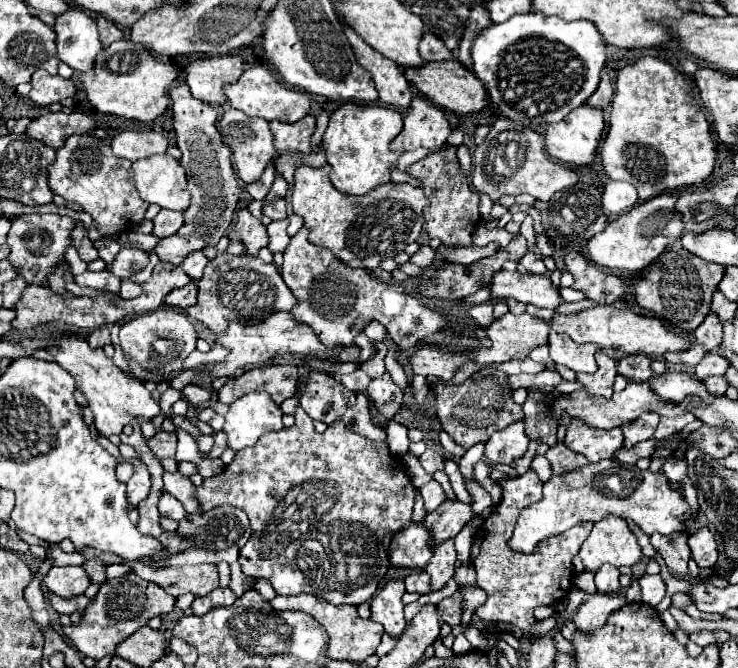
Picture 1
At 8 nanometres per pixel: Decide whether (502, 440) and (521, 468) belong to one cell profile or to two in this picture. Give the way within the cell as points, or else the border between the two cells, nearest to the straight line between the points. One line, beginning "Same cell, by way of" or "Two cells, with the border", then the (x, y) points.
Two cells, with the border (514, 467), (514, 460), (516, 458), (521, 458), (527, 452), (529, 443), (532, 440)

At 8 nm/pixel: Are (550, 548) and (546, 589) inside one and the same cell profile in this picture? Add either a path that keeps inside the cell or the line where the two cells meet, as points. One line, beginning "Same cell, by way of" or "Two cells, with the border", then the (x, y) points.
Same cell, by way of (555, 585)

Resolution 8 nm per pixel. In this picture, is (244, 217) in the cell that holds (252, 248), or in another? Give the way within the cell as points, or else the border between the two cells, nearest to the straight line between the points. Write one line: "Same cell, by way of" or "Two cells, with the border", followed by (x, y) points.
Same cell, by way of (248, 238)

